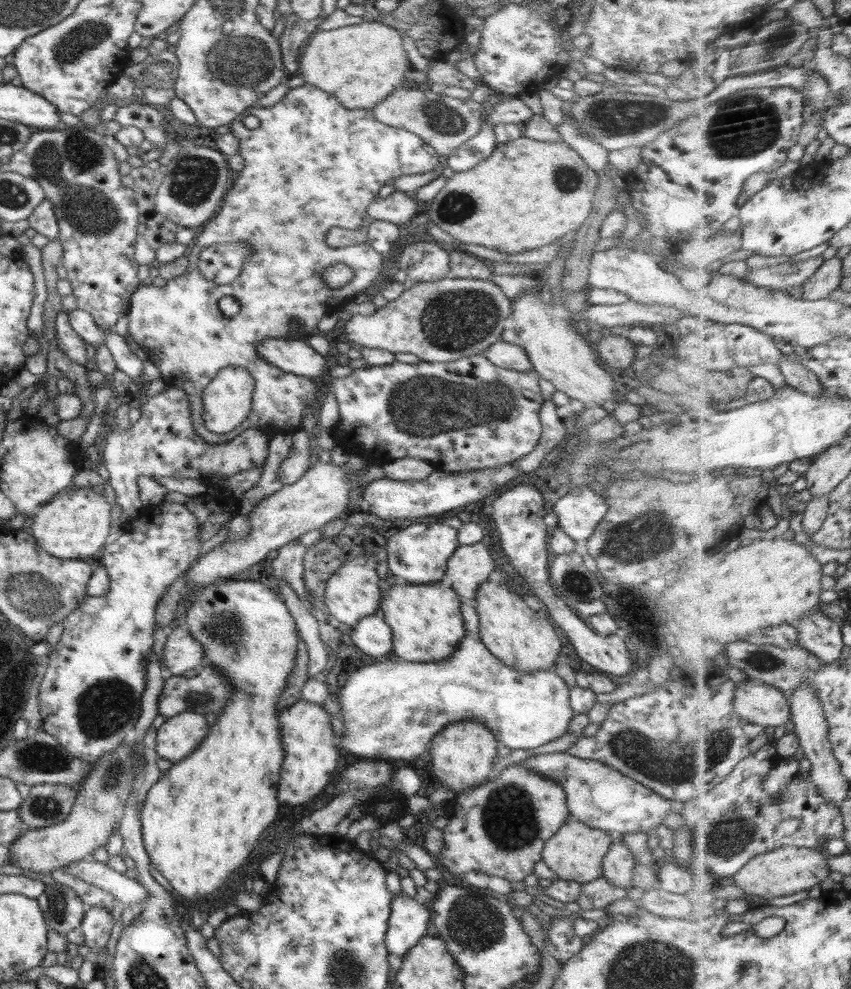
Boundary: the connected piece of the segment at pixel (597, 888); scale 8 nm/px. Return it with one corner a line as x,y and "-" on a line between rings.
598,878
590,883
582,884
582,892
577,904
581,910
604,909
617,900
626,899
628,889
614,887
606,878

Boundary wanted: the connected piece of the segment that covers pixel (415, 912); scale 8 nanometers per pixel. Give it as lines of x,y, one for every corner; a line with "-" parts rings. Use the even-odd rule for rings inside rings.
397,892
391,904
384,944
389,952
403,958
427,934
431,914
419,902

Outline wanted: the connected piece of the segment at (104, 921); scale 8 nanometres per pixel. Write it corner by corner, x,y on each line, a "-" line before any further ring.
89,906
85,912
80,929
84,944
94,954
107,946
114,926
113,920
111,913
104,908

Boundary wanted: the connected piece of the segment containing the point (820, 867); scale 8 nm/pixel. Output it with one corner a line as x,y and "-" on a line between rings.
782,847
752,860
738,875
731,879
735,885
750,895
770,899
810,891
814,886
830,884
830,862
827,852
808,847

